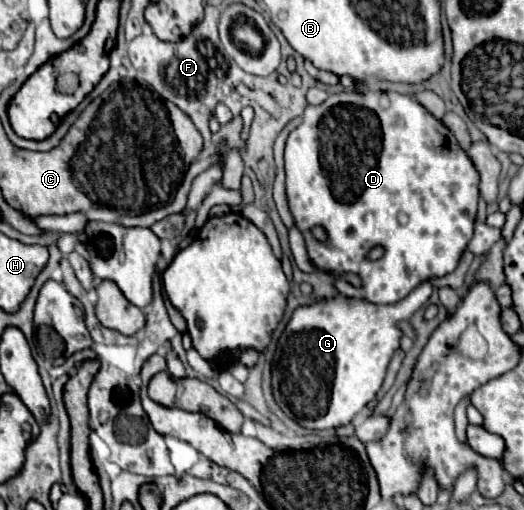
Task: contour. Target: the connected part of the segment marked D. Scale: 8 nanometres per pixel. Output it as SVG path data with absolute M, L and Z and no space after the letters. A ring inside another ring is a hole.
M370 90L364 94L356 94L356 92L332 94L320 106L308 106L304 110L302 124L296 130L292 130L288 140L286 140L284 162L286 162L288 206L290 206L290 212L296 220L298 230L302 232L302 236L306 240L308 256L314 262L316 270L328 272L328 274L352 272L352 274L358 274L364 282L362 288L352 288L348 282L336 278L334 288L338 290L338 294L342 294L346 298L358 298L358 300L366 300L372 304L396 304L402 298L406 298L416 286L420 286L424 280L432 280L432 278L440 278L440 276L450 274L458 266L462 252L466 250L466 246L472 240L474 220L476 220L476 204L480 198L480 194L478 194L478 172L476 172L472 160L466 156L466 152L458 146L454 134L440 120L434 120L434 116L430 116L430 112L426 112L426 108L422 104L418 104L416 98L410 98L410 96L404 96L398 92L370 92ZM314 226L322 226L326 230L328 238L324 242L314 238L314 234L312 234ZM376 244L384 246L384 256L380 260L370 260L368 252Z

